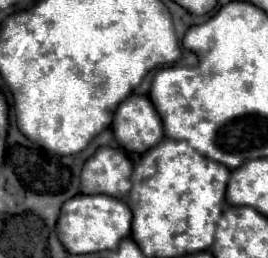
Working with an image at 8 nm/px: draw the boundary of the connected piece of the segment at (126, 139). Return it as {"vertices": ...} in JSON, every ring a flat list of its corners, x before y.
{"vertices":[[132,94,120,104,114,116,112,132,116,142,126,152,144,154,148,148,154,148,162,138,162,120,148,100,148,96]]}

